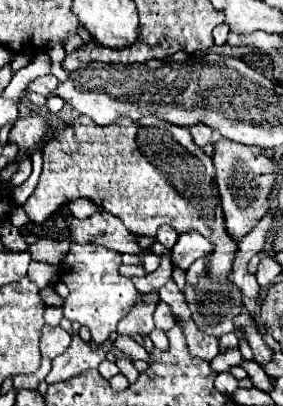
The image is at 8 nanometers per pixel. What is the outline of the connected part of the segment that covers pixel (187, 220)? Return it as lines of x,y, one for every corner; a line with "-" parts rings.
78,117
64,131
44,143
42,147
44,167
40,173
40,181
28,201
22,205
30,221
44,223
54,211
72,199
86,197
94,201
100,209
106,209
114,217
118,217
126,229
136,235
156,237
158,227
170,225
178,233
188,233
196,229
212,243
212,251
208,253
206,275
218,283
230,283
232,261
236,255
238,241
230,237
224,225
224,211
220,205
220,195
216,187
216,171
212,157
208,157
198,145
194,145
190,131
184,127
174,127
170,123
158,121
154,117
144,117
142,121
126,121
118,119
112,125
100,127
90,117

